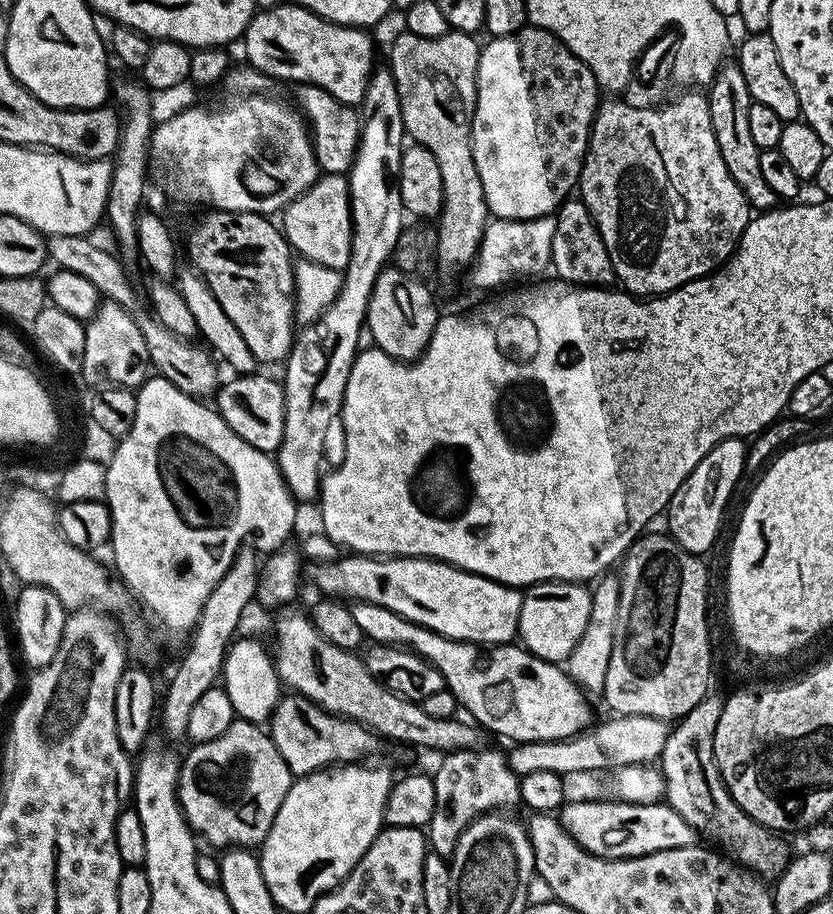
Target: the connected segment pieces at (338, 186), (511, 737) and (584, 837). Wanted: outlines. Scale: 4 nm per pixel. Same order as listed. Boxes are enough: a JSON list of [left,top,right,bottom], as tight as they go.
[[282,174,352,270],[351,601,594,742],[559,800,698,860]]

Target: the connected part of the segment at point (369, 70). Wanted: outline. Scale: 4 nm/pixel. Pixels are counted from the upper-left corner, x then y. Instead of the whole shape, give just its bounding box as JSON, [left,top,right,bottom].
[242,2,377,106]

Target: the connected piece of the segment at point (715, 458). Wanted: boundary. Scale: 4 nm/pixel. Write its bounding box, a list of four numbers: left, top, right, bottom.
[666,439,746,557]

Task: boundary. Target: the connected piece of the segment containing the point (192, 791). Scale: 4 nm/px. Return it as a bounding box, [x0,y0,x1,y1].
[176,719,294,850]

